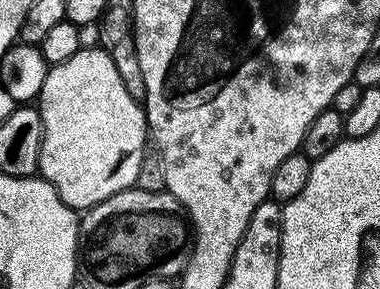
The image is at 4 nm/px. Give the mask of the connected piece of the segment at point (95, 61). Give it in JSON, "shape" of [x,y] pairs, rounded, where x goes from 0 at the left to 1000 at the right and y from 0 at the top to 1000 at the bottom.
{"shape":[[[279,166],[216,170],[182,204],[182,218],[142,228],[118,273],[97,374],[118,426],[103,592],[111,623],[126,626],[153,661],[179,716],[226,730],[276,702],[276,689],[297,675],[363,644],[371,564],[392,526],[387,398],[379,367],[339,329],[324,266],[308,260],[308,232],[297,204],[287,204]]]}

